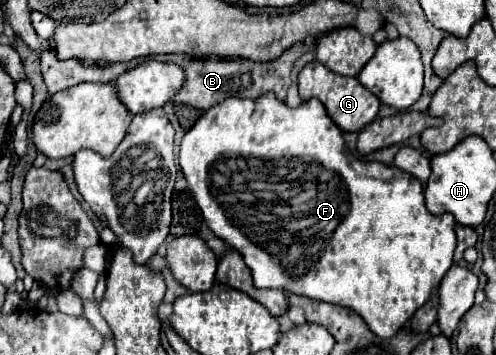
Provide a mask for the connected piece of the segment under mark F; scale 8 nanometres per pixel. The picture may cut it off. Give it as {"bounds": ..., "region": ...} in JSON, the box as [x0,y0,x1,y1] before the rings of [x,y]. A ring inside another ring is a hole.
{"bounds":[180,92,456,338],"region":[[[268,92],[256,100],[228,98],[228,102],[222,102],[220,106],[212,106],[184,134],[180,144],[180,168],[188,180],[190,192],[194,194],[208,228],[218,238],[222,238],[228,246],[236,248],[244,256],[244,260],[246,260],[246,248],[282,248],[282,256],[276,258],[276,262],[266,264],[260,276],[268,278],[280,266],[282,286],[276,286],[276,288],[282,288],[312,300],[322,300],[328,304],[350,308],[356,314],[360,314],[362,320],[368,324],[368,328],[380,338],[392,338],[406,324],[406,320],[412,318],[412,314],[430,298],[432,288],[440,284],[448,266],[452,266],[452,256],[456,248],[456,234],[454,234],[456,220],[452,218],[452,214],[440,214],[440,216],[430,214],[424,206],[422,184],[410,174],[406,174],[404,170],[398,170],[396,166],[388,166],[382,162],[362,162],[354,154],[350,154],[342,140],[340,128],[332,122],[332,118],[326,114],[324,104],[316,98],[302,102],[298,108],[290,108],[282,100],[278,100],[272,92]]]}

